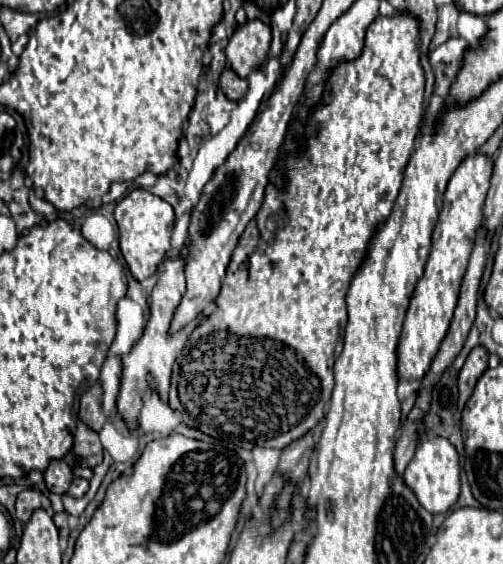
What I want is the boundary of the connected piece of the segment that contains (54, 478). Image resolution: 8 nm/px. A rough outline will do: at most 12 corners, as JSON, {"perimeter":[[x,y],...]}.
{"perimeter":[[52,461],[44,471],[52,493],[66,493],[72,469],[64,461]]}

